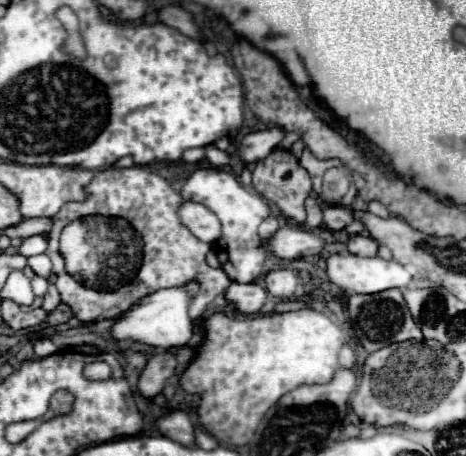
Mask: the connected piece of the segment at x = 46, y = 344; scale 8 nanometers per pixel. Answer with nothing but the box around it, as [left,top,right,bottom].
[34,339,60,357]

